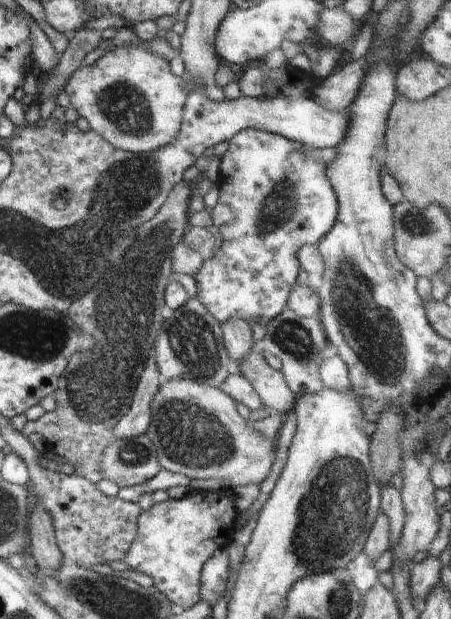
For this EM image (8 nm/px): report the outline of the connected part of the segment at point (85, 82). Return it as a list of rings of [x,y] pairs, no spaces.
[[[139,45],[111,49],[94,64],[77,68],[67,80],[65,91],[71,106],[89,122],[109,145],[133,155],[167,147],[177,137],[189,82],[171,71],[169,61]]]

